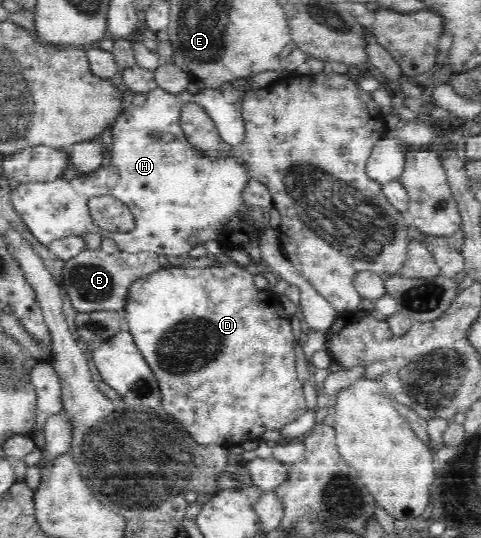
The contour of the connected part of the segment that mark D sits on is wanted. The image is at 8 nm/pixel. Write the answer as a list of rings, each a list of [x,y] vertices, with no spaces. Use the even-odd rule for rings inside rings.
[[[214,258],[211,265],[203,265],[201,269],[184,269],[180,267],[161,267],[154,273],[140,277],[133,281],[126,298],[122,316],[126,318],[128,329],[133,334],[134,343],[145,360],[149,362],[150,369],[156,375],[161,391],[161,407],[169,413],[200,445],[214,445],[217,443],[226,448],[238,450],[244,441],[260,440],[266,431],[281,430],[289,423],[302,417],[306,411],[306,399],[302,393],[302,383],[298,381],[296,371],[296,355],[294,354],[294,335],[288,317],[280,302],[280,295],[273,289],[260,289],[254,283],[254,274],[250,274],[245,267],[231,260]]]

